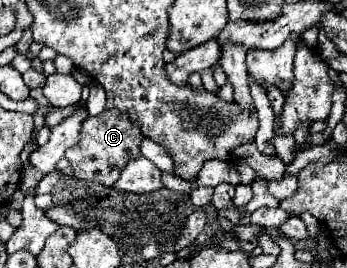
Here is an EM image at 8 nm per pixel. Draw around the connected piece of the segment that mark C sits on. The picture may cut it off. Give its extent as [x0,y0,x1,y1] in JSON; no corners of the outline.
[66,109,144,187]

